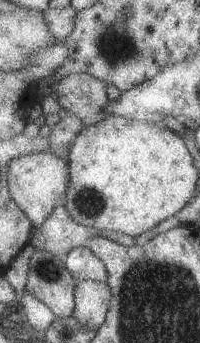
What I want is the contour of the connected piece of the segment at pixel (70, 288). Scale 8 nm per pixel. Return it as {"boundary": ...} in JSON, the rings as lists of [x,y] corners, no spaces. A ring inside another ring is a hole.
{"boundary":[[[38,250],[30,257],[27,290],[58,317],[74,315],[78,280],[52,250]]]}

